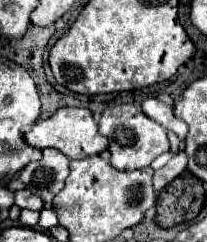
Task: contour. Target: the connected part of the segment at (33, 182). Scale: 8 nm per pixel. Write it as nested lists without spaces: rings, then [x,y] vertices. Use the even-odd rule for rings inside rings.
[[[45,149],[43,159],[29,163],[19,173],[19,179],[27,185],[31,193],[39,195],[45,203],[49,203],[63,189],[67,175],[69,175],[69,157],[65,157],[57,149]]]

